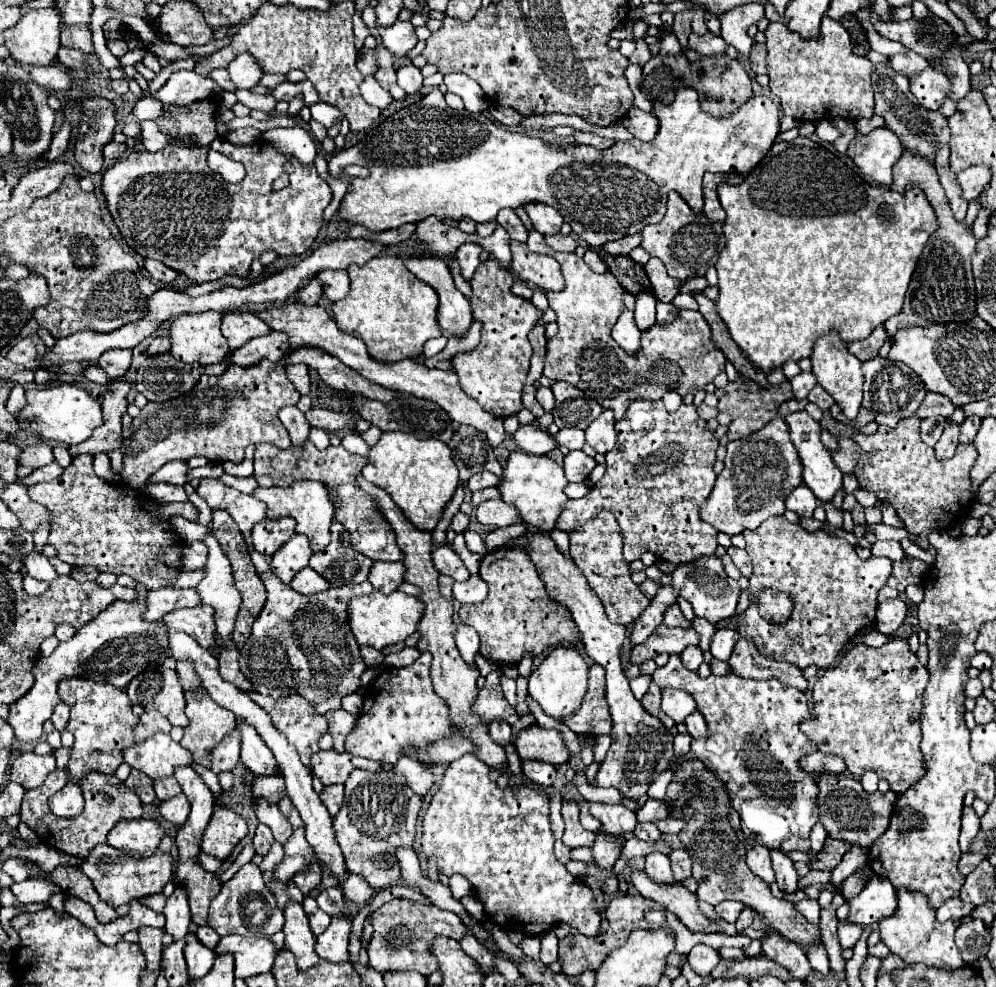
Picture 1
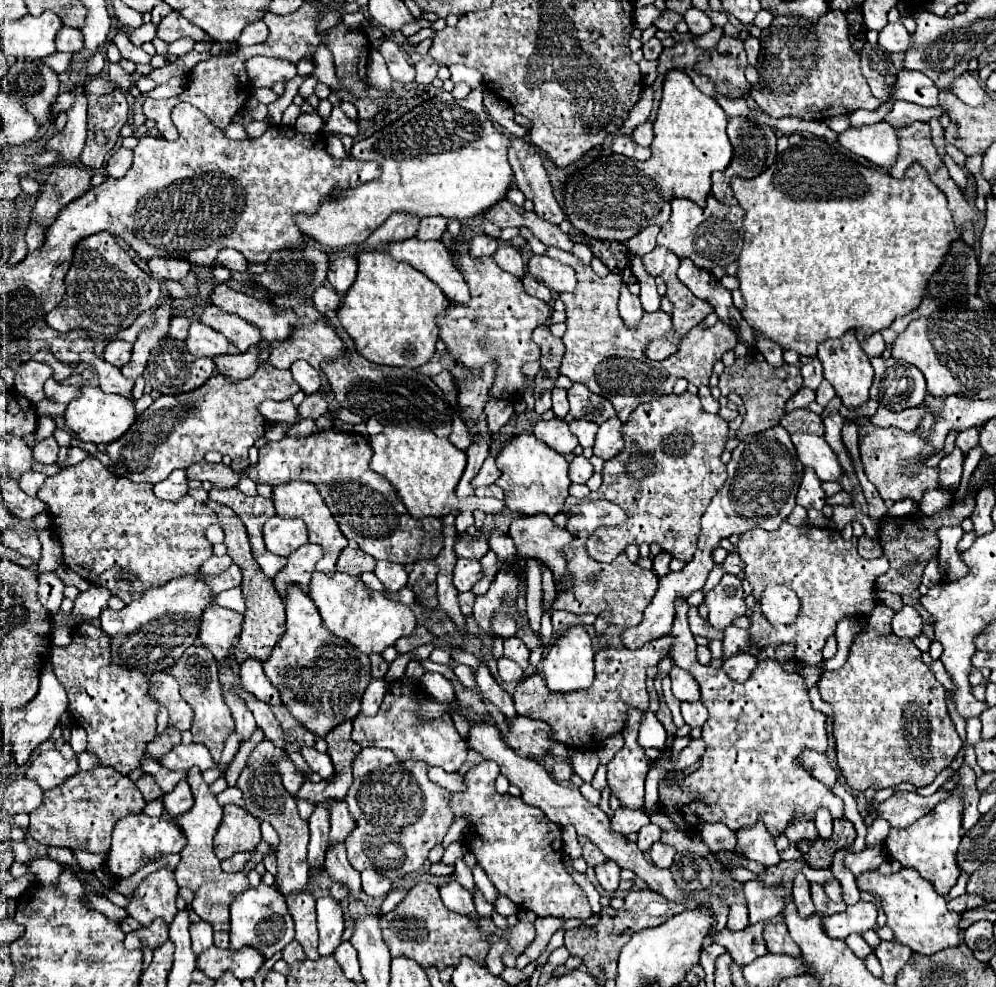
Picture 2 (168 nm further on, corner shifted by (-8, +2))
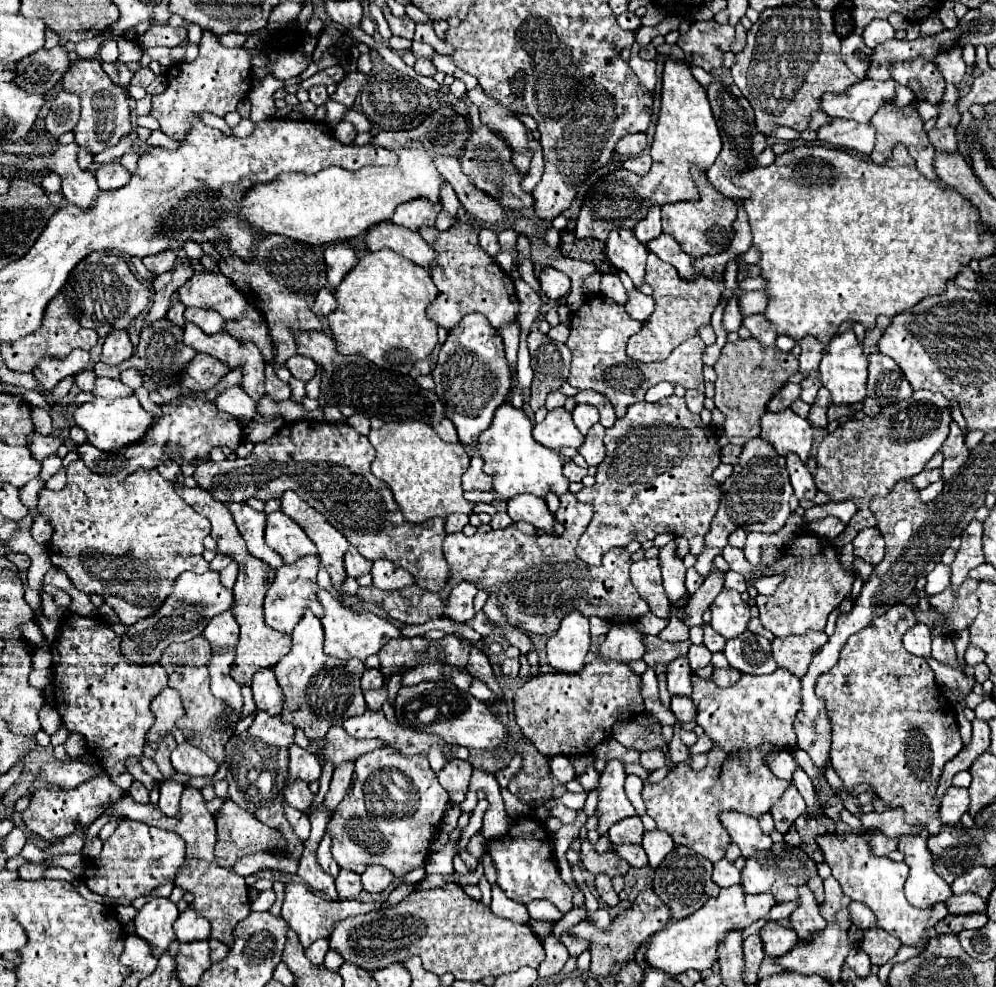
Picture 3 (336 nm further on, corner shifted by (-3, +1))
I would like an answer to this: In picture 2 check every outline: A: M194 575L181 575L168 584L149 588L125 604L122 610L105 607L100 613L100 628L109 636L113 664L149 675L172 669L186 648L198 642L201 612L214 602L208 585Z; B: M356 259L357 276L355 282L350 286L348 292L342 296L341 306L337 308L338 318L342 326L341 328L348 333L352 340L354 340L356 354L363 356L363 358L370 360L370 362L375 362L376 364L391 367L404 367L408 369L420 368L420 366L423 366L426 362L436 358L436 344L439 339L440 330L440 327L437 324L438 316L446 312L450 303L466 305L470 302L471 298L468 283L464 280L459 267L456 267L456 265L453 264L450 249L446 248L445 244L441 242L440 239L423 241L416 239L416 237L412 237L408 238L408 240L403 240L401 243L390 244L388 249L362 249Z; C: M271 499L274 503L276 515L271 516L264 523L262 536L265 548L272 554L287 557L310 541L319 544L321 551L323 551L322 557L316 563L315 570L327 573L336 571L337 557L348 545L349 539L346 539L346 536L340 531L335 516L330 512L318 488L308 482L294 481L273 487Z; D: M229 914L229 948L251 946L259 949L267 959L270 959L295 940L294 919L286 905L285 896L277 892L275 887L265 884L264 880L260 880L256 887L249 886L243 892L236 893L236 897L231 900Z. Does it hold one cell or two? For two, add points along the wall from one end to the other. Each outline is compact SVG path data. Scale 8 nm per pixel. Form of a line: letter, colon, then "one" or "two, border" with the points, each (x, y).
A: one
B: two, border (388, 249), (388, 252), (394, 258), (409, 263), (431, 279), (451, 302)
C: two, border (276, 515), (285, 518), (298, 517), (305, 524), (309, 540)
D: one

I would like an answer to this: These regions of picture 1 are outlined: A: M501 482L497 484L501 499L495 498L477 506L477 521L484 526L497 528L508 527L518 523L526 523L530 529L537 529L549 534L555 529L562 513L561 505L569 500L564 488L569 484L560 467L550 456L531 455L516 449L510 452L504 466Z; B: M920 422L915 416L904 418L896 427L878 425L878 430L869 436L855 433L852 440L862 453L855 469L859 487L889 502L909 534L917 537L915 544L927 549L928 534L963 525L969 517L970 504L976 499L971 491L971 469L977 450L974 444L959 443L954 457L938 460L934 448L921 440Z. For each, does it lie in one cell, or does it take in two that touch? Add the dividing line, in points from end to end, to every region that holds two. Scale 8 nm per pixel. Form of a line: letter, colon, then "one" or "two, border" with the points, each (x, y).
A: two, border (500, 499), (503, 499), (514, 508), (521, 522)
B: one

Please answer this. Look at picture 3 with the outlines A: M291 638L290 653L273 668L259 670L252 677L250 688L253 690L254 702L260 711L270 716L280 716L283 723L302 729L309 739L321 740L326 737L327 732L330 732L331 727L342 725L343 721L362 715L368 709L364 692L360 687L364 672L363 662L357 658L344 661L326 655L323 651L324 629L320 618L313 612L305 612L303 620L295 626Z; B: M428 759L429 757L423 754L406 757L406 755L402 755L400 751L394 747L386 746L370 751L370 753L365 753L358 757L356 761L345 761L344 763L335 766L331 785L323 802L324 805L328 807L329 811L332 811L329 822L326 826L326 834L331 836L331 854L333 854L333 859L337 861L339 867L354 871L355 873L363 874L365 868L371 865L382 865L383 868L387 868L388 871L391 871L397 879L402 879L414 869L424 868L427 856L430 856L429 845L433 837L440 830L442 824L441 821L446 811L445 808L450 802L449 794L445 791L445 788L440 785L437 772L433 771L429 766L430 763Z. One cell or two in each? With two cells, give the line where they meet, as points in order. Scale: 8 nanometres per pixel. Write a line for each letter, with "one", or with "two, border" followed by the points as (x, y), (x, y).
A: two, border (272, 668), (274, 677), (284, 695), (280, 715)
B: two, border (354, 761), (350, 786), (332, 812)

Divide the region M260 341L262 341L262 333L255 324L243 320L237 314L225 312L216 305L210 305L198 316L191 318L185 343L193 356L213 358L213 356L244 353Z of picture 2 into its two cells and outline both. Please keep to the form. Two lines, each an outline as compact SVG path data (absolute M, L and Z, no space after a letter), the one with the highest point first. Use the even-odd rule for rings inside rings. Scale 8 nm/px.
M216 305L205 307L198 314L198 317L203 321L203 324L208 324L208 326L212 326L218 332L224 334L226 339L240 350L240 353L246 352L262 341L260 328L255 324L243 320L237 314L225 312L224 309L220 309Z
M198 316L191 318L190 329L185 340L188 350L196 357L239 354L240 350L226 339L224 334L203 324Z

